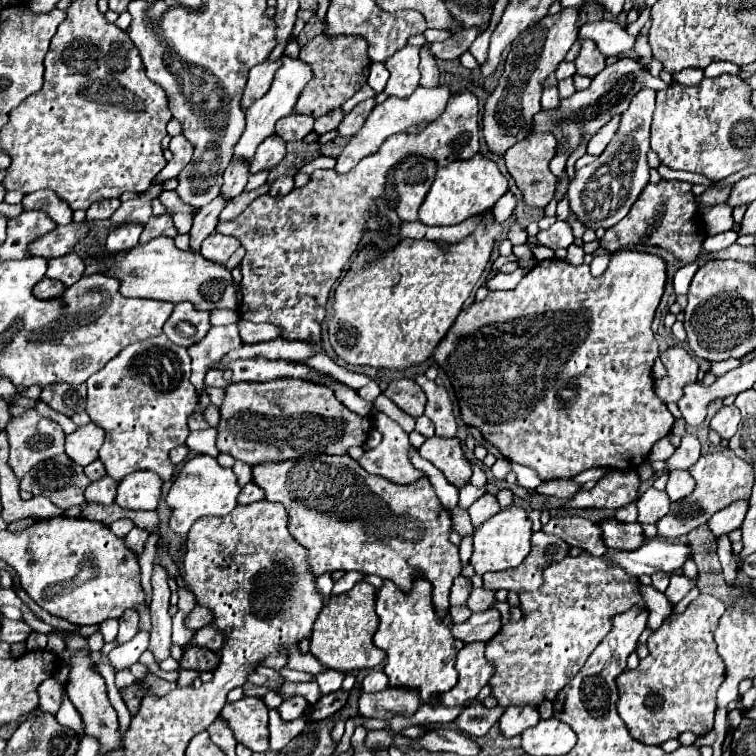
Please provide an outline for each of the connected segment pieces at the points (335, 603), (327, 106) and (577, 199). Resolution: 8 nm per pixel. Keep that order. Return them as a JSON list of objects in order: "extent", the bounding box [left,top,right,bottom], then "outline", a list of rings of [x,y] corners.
[{"extent":[310,581,384,673],"outline":[[[360,581],[344,595],[332,595],[328,603],[322,607],[314,631],[310,637],[310,653],[326,667],[336,669],[342,673],[360,671],[360,669],[374,669],[384,661],[384,651],[376,649],[372,637],[378,627],[378,615],[374,611],[374,597],[376,587]]]},{"extent":[294,33,368,119],"outline":[[[320,33],[300,49],[300,59],[312,65],[314,77],[300,93],[294,111],[312,115],[314,119],[340,107],[346,99],[350,99],[358,89],[368,83],[368,43],[364,43],[360,35],[340,35],[340,39],[328,39],[328,35]]]},{"extent":[568,87,656,229],"outline":[[[642,87],[630,107],[622,113],[620,125],[612,141],[606,145],[604,153],[598,155],[598,159],[584,169],[576,171],[576,177],[572,179],[568,187],[568,201],[570,201],[570,211],[578,215],[578,221],[582,221],[588,229],[610,229],[616,225],[624,215],[632,209],[644,187],[648,185],[648,151],[650,151],[650,123],[652,123],[652,113],[654,113],[654,97],[656,91],[650,87]]]}]

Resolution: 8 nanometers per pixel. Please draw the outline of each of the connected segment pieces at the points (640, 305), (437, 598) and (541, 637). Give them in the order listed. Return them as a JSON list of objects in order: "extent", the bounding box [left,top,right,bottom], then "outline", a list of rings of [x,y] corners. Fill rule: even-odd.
[{"extent":[434,249,676,481],"outline":[[[620,249],[612,253],[608,269],[600,277],[592,277],[588,265],[570,265],[568,261],[562,259],[546,259],[542,263],[536,263],[512,291],[490,291],[486,299],[474,301],[470,307],[462,309],[456,323],[450,327],[448,335],[438,343],[434,351],[434,361],[446,371],[452,383],[466,425],[478,427],[484,439],[494,447],[498,447],[500,453],[510,461],[538,471],[538,477],[542,481],[568,479],[592,467],[636,471],[648,459],[652,445],[658,439],[666,437],[676,421],[674,415],[668,411],[668,407],[662,403],[662,399],[658,399],[656,393],[652,391],[654,379],[650,373],[654,359],[658,357],[658,343],[652,335],[650,325],[664,295],[664,287],[666,287],[666,263],[662,257],[646,251]]]},{"extent":[252,455,460,615],"outline":[[[308,455],[290,461],[266,461],[252,467],[254,483],[266,491],[268,501],[282,503],[288,511],[288,529],[294,539],[310,551],[310,567],[316,577],[332,571],[360,571],[364,575],[374,573],[382,579],[394,581],[402,591],[412,587],[416,577],[432,583],[432,599],[436,611],[444,615],[450,607],[448,595],[452,581],[460,575],[458,547],[450,543],[452,521],[448,511],[436,497],[428,479],[420,479],[410,485],[398,485],[378,475],[368,475],[364,467],[350,455]],[[342,515],[356,515],[356,519],[342,519]]]},{"extent":[486,553,646,707],"outline":[[[584,553],[580,557],[566,557],[560,563],[544,569],[542,587],[530,593],[520,593],[520,607],[524,611],[522,621],[504,625],[486,647],[486,657],[496,665],[496,673],[490,679],[490,685],[494,687],[492,695],[498,699],[498,705],[538,707],[544,699],[554,701],[556,693],[582,669],[584,661],[610,631],[610,617],[628,611],[632,605],[646,605],[638,593],[638,579],[630,577],[618,565],[606,563],[602,557]]]}]

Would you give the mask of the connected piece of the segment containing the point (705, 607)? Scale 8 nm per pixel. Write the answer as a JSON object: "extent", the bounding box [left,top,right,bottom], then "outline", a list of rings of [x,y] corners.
{"extent":[618,595,726,745],"outline":[[[700,595],[686,607],[684,613],[674,613],[668,617],[648,639],[650,655],[640,661],[636,669],[626,669],[618,675],[618,715],[628,727],[630,735],[646,745],[660,745],[668,739],[676,739],[684,731],[692,731],[696,737],[708,735],[714,727],[714,715],[716,711],[716,691],[724,681],[726,667],[720,659],[714,643],[714,631],[718,627],[720,617],[724,615],[726,607],[720,599],[712,595]]]}

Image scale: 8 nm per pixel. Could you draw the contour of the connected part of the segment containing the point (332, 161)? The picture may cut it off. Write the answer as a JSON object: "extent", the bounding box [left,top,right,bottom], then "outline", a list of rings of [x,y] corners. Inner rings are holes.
{"extent":[299,156,336,175],"outline":[[[320,156],[303,166],[299,172],[311,175],[316,169],[333,169],[336,165],[336,159],[333,157]]]}

